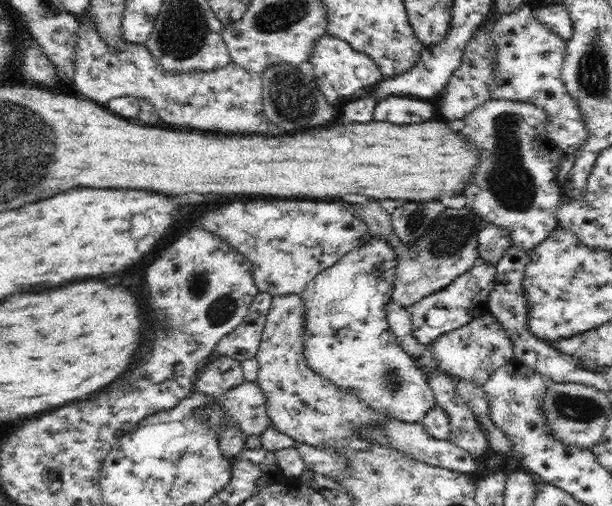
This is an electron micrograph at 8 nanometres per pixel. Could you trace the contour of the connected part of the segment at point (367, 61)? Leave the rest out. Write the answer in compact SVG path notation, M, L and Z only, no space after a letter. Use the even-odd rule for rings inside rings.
M328 33L316 40L308 61L313 64L315 76L332 84L338 95L343 98L353 99L356 90L365 89L370 91L384 79L384 76L380 73L380 67L368 54L357 51L344 39Z

